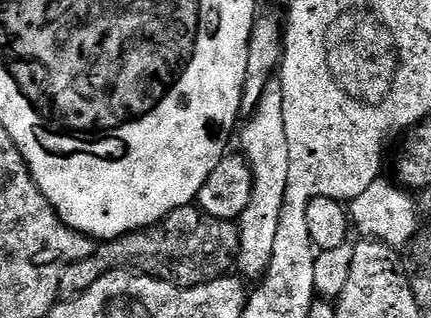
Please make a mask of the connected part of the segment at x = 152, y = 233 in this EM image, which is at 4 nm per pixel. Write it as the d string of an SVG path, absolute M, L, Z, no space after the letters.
M196 205L180 207L155 225L120 235L118 239L110 239L94 246L91 257L83 257L83 261L75 261L67 265L67 269L63 269L59 277L59 289L61 295L65 297L82 295L87 289L91 289L91 285L95 285L95 281L99 281L99 277L118 269L132 269L142 275L153 275L157 279L173 283L176 287L203 285L207 281L215 281L234 270L240 244L241 233L236 222L204 215L201 208Z

